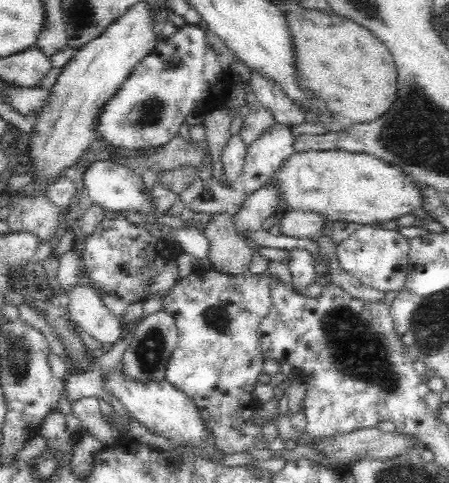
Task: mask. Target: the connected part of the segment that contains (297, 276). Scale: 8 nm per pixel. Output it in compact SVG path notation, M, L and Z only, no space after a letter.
M306 249L288 250L288 266L292 273L292 284L286 284L292 292L303 296L304 290L314 282L317 256Z

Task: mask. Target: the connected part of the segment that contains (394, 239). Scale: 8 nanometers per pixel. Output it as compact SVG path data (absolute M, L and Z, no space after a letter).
M375 223L362 224L350 236L342 240L337 246L337 257L344 272L356 277L362 285L378 292L398 292L405 283L409 264L409 240L395 229L377 228Z

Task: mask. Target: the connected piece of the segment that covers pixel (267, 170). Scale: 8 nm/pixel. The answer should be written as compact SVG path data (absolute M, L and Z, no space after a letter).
M276 124L270 132L261 132L260 138L247 148L242 170L242 182L250 193L266 186L284 166L286 160L296 153L294 137L288 127Z

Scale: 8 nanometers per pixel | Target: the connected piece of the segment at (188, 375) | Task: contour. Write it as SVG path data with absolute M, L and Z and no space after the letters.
M210 268L180 279L163 300L163 309L174 317L179 332L177 349L167 362L165 378L196 403L198 410L214 430L217 446L225 454L252 450L256 448L256 440L264 440L262 424L254 418L261 403L252 397L252 391L258 384L258 376L263 372L265 361L259 343L259 326L270 312L271 288L277 282L276 276L265 271L261 274L246 271L229 275L222 271L212 272Z

